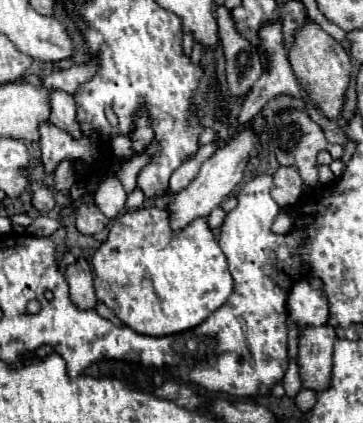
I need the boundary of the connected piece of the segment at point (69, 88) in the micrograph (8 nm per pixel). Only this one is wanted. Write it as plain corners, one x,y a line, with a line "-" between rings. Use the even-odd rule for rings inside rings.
88,62
88,64
82,64
82,66
74,66
70,70
60,70
60,72
52,72
48,76
42,78
42,86
48,86
48,88
60,88
60,90
66,90
68,94
74,94
74,90
88,82
94,72
98,68
98,62

